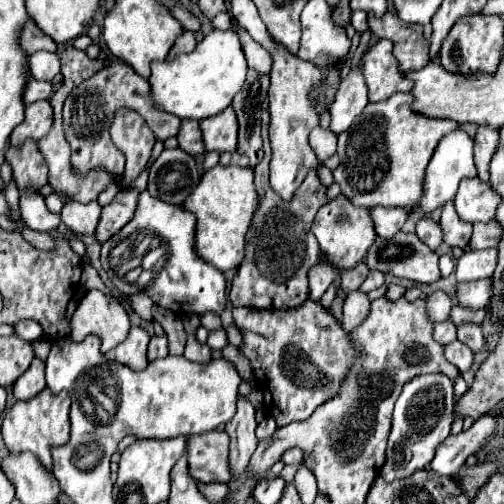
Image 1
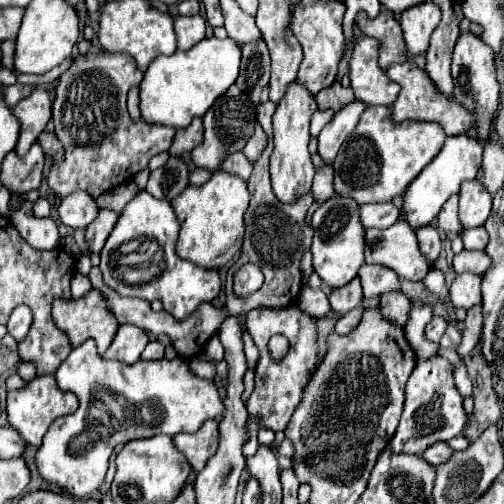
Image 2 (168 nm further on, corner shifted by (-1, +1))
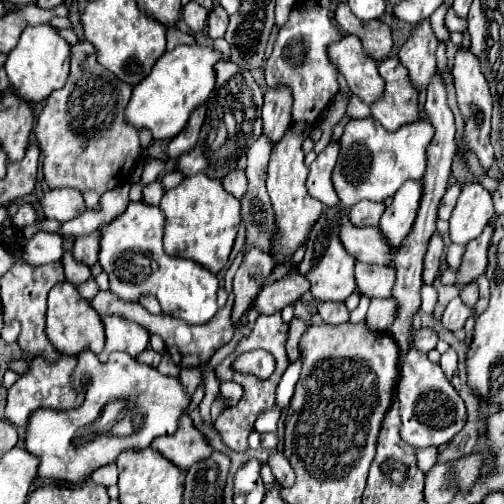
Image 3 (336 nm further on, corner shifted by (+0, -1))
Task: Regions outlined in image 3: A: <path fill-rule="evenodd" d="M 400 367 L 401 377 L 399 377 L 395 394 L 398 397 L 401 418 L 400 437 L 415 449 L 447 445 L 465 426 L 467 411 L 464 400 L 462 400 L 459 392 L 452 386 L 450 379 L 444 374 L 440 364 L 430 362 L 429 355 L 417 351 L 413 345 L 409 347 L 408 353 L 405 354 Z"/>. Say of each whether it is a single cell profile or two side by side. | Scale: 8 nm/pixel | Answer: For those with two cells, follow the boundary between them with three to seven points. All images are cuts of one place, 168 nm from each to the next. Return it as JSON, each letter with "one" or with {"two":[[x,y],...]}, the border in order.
{"A":"one"}

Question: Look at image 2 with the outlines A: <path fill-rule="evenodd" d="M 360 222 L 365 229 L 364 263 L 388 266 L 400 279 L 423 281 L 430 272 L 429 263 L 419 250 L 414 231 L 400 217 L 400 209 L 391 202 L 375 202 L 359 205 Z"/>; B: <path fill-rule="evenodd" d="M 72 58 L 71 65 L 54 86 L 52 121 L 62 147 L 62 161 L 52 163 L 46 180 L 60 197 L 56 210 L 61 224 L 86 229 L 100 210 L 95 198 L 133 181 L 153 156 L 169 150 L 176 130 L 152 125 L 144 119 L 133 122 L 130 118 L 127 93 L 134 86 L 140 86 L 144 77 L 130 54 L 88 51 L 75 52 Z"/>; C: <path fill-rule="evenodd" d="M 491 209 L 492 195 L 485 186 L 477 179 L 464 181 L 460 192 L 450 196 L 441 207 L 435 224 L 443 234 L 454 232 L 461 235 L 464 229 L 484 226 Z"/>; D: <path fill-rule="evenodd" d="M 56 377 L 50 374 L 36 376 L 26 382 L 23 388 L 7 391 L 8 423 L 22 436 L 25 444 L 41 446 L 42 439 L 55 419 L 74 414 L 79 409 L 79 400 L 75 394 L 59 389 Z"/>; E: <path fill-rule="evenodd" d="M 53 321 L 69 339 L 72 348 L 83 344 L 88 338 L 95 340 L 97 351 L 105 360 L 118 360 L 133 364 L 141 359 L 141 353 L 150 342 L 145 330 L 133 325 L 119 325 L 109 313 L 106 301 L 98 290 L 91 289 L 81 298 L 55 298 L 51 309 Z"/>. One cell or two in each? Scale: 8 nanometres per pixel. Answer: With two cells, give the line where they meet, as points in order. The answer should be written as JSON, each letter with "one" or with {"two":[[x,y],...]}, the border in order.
{"A":{"two":[[400,218],[382,228],[371,227],[365,229]]},"B":{"two":[[60,198],[75,189],[83,189],[94,199]]},"C":{"two":[[458,193],[457,217],[463,229]]},"D":"one","E":{"two":[[119,325],[111,340],[102,355]]}}

